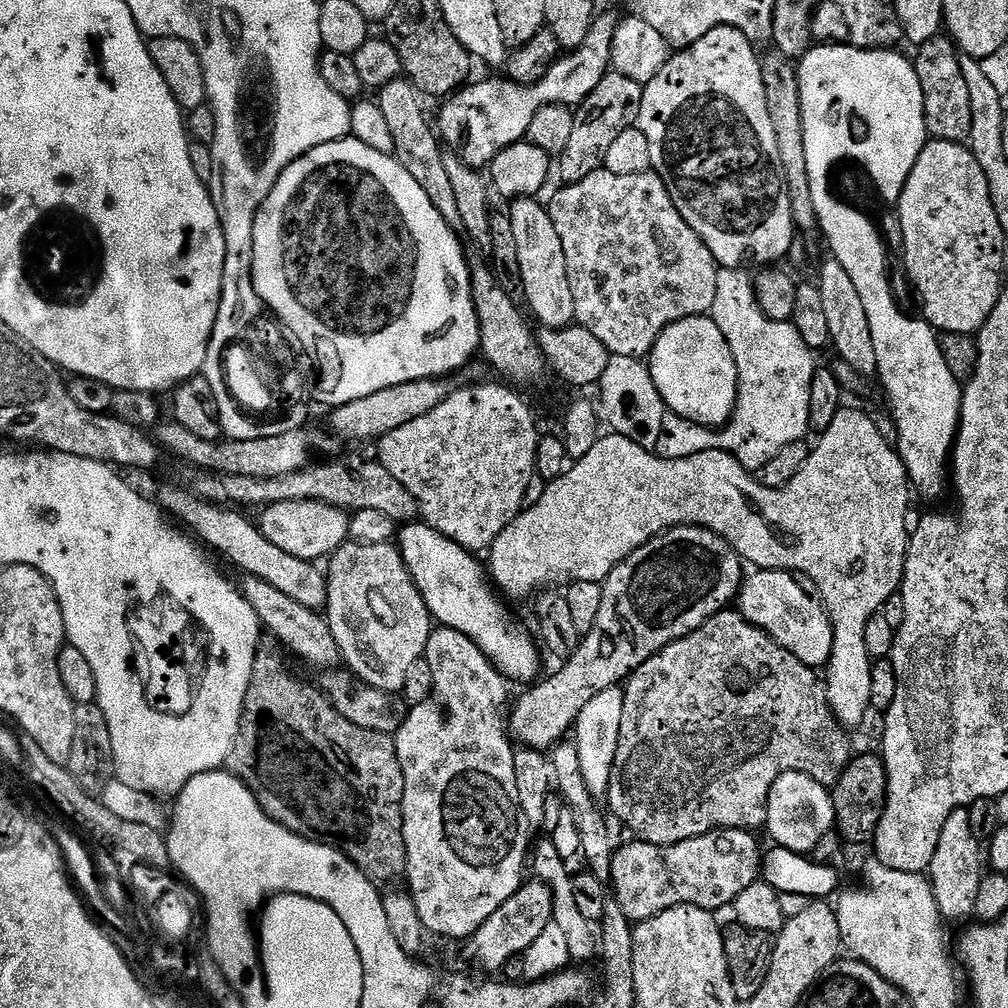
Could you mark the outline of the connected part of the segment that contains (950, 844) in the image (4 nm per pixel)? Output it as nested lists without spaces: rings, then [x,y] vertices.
[[[968,809],[954,810],[954,814],[946,818],[946,826],[942,826],[942,838],[938,838],[938,850],[934,850],[930,869],[932,893],[945,921],[964,920],[975,913],[978,886],[986,874],[985,865],[980,865],[980,858],[982,862],[982,844],[971,836]]]

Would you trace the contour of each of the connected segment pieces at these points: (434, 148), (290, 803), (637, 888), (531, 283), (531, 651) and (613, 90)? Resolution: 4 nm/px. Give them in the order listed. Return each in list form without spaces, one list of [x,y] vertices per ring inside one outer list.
[[[401,78],[390,82],[384,88],[379,89],[378,103],[390,126],[390,135],[394,138],[394,155],[400,161],[400,165],[426,190],[426,198],[434,202],[438,214],[448,223],[453,230],[463,229],[462,216],[458,212],[458,205],[454,198],[453,187],[450,186],[449,175],[443,166],[442,144],[437,133],[428,125],[424,117],[424,108],[420,105],[421,93],[417,92],[411,80]]]
[[[272,638],[257,647],[252,681],[246,690],[244,713],[230,757],[232,775],[255,794],[271,820],[294,834],[336,848],[373,884],[403,881],[408,855],[402,834],[404,775],[396,753],[397,741],[392,741],[395,739],[389,733],[359,728],[342,718],[325,693],[323,696],[314,685],[288,669],[283,655],[281,645]]]
[[[716,828],[677,844],[648,844],[636,838],[633,844],[619,845],[612,854],[614,899],[631,922],[649,920],[683,904],[709,910],[729,907],[746,886],[762,876],[762,848],[752,836],[742,828]]]
[[[516,198],[511,201],[515,245],[518,246],[518,261],[525,287],[526,308],[533,312],[546,328],[566,328],[576,319],[574,294],[570,290],[570,278],[566,270],[566,254],[562,250],[562,238],[554,230],[547,207],[536,198]]]
[[[423,522],[405,523],[400,528],[398,547],[408,573],[437,625],[453,628],[470,637],[509,681],[532,682],[537,679],[536,671],[540,668],[537,641],[532,641],[527,630],[515,624],[511,614],[504,612],[503,606],[496,601],[497,593],[490,583],[489,573],[481,561],[480,564],[476,561],[479,559],[473,553]]]
[[[615,70],[609,71],[598,86],[575,109],[572,121],[574,130],[570,130],[570,142],[559,153],[560,176],[564,184],[582,182],[592,172],[601,171],[604,167],[606,150],[622,130],[633,127],[637,123],[644,97],[644,85],[634,82]]]

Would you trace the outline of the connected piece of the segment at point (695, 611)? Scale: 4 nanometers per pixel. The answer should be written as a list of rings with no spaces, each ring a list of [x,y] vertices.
[[[695,524],[667,528],[665,532],[634,550],[634,554],[627,556],[609,574],[608,579],[603,581],[604,593],[602,606],[598,606],[598,618],[592,629],[583,633],[576,651],[567,657],[565,664],[568,665],[558,669],[544,681],[541,679],[525,687],[528,689],[517,700],[515,697],[506,720],[511,739],[528,750],[555,748],[573,731],[573,725],[582,713],[582,708],[596,694],[607,688],[623,685],[638,670],[638,666],[642,666],[642,662],[658,654],[670,642],[698,630],[698,626],[705,624],[714,614],[725,611],[731,605],[728,603],[737,599],[745,575],[746,568],[739,554],[718,534],[705,528],[697,528]]]

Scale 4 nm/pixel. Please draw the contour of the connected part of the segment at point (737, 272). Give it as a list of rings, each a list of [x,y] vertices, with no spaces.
[[[720,268],[718,271],[718,292],[714,294],[714,306],[710,313],[712,321],[718,326],[718,330],[722,330],[722,334],[726,338],[726,342],[730,346],[730,350],[734,354],[734,362],[738,370],[738,382],[736,383],[736,408],[732,412],[731,418],[728,419],[727,424],[723,425],[719,430],[714,428],[704,428],[700,424],[689,424],[667,411],[665,418],[662,421],[662,434],[659,435],[656,455],[669,460],[670,458],[686,458],[695,452],[702,450],[722,450],[723,452],[730,452],[736,457],[736,461],[740,463],[749,472],[759,473],[762,466],[766,466],[766,462],[770,462],[770,458],[774,458],[774,454],[778,454],[778,450],[783,450],[786,446],[790,446],[794,442],[804,440],[809,435],[808,423],[810,422],[810,392],[811,380],[818,367],[818,361],[815,360],[813,349],[806,346],[806,342],[802,342],[802,334],[798,334],[798,330],[787,320],[771,320],[766,318],[766,314],[762,314],[762,310],[756,301],[756,285],[753,277],[747,271],[738,268]]]

